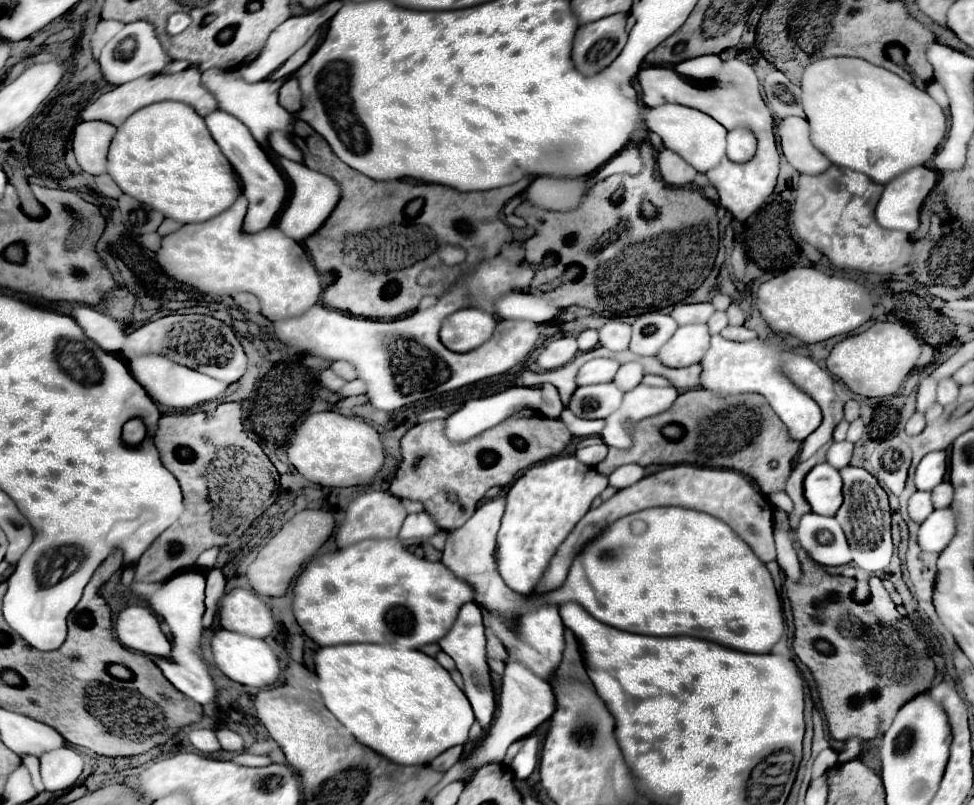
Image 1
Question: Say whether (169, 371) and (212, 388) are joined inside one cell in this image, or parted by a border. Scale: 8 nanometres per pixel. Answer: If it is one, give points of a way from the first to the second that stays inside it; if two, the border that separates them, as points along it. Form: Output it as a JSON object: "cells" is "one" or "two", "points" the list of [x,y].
{"cells":"one","points":[[191,386]]}

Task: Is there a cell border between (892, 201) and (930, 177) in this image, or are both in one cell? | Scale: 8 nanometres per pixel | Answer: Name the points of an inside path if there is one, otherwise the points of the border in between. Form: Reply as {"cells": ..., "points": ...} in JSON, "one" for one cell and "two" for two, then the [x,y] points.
{"cells":"one","points":[[915,194]]}

